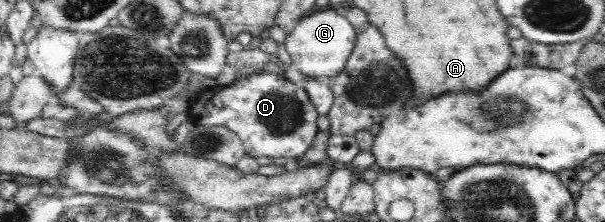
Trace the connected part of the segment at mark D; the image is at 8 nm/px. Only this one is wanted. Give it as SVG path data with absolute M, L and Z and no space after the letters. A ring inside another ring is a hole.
M255 71L247 78L235 79L228 85L219 85L195 92L189 99L190 106L186 111L195 126L208 125L211 127L224 125L229 131L235 133L241 142L246 155L251 157L286 157L304 160L305 153L313 144L319 133L317 127L316 107L311 103L304 86L301 83L294 83L285 78L284 74L276 72Z

